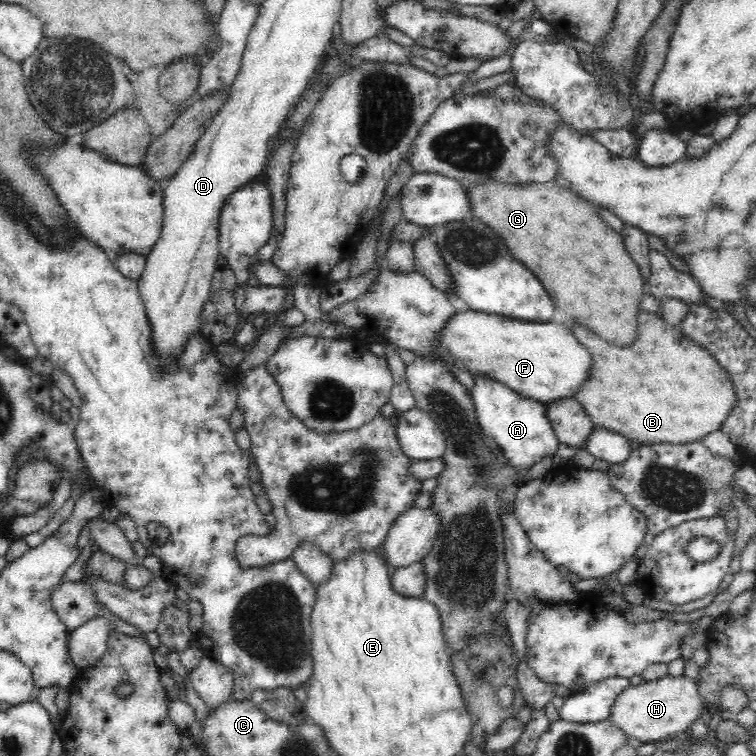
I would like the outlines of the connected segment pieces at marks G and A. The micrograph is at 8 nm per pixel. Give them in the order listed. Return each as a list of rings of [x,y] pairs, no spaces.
[[[557,178],[549,180],[548,183],[527,183],[526,185],[510,185],[507,183],[489,182],[485,184],[476,184],[466,188],[469,194],[469,200],[473,207],[470,212],[471,216],[476,216],[477,220],[490,224],[490,228],[494,228],[494,232],[500,232],[500,236],[506,240],[506,244],[510,244],[510,252],[514,252],[514,256],[518,256],[518,260],[522,260],[522,264],[526,264],[530,268],[530,272],[534,272],[534,276],[538,276],[541,280],[543,288],[547,291],[550,299],[553,301],[555,309],[562,310],[568,318],[572,318],[576,324],[580,324],[589,328],[600,338],[614,343],[622,348],[628,347],[638,338],[638,315],[641,310],[641,301],[646,294],[646,284],[641,273],[641,268],[632,260],[629,252],[626,250],[624,241],[620,233],[615,232],[601,216],[595,211],[588,201],[581,199],[576,192],[573,192],[565,184]]]
[[[484,373],[474,374],[474,386],[470,395],[475,404],[480,428],[485,429],[485,432],[497,442],[510,466],[531,467],[545,456],[553,458],[552,456],[557,454],[560,442],[555,436],[553,425],[546,416],[546,407],[542,403],[521,397],[513,389]]]

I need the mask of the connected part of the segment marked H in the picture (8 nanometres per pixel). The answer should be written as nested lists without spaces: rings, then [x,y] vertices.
[[[667,675],[659,680],[645,681],[638,686],[628,686],[617,696],[608,720],[612,721],[625,735],[640,742],[659,742],[674,738],[674,734],[684,735],[688,726],[702,717],[703,700],[700,700],[698,686],[687,676],[673,678]]]

